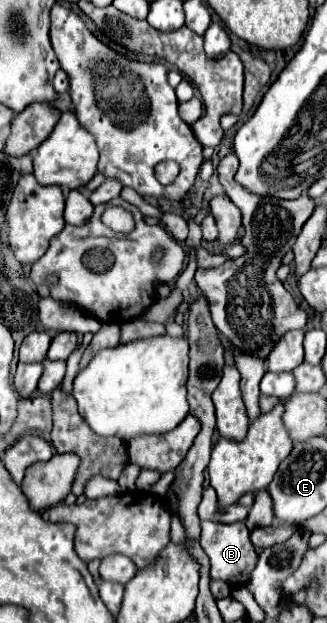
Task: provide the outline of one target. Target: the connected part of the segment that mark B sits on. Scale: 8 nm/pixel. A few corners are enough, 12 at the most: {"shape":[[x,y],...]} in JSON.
{"shape":[[202,521],[210,577],[246,585],[256,551],[246,523]]}

